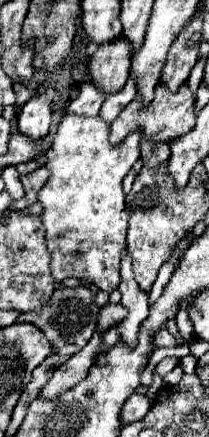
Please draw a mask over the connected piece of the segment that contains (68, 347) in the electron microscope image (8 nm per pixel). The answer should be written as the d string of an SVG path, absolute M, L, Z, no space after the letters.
M60 288L60 290L54 290L52 294L52 304L36 310L36 312L26 312L26 314L20 314L16 322L30 322L34 326L38 326L40 330L44 330L48 342L50 342L50 354L46 358L46 362L42 362L36 370L34 370L34 376L30 380L30 384L26 386L24 394L20 396L20 400L24 402L32 402L38 392L44 388L44 384L50 380L52 372L62 366L72 354L76 354L78 350L82 350L88 340L92 338L94 330L96 330L96 320L98 320L98 312L100 308L94 304L94 294L88 290L88 288Z

